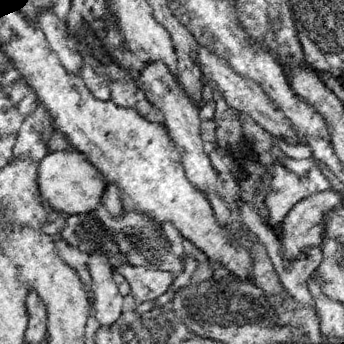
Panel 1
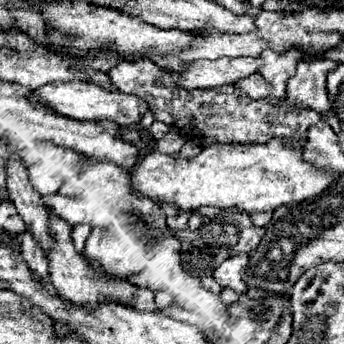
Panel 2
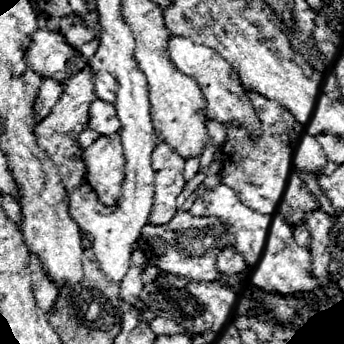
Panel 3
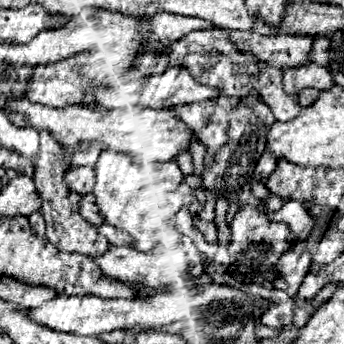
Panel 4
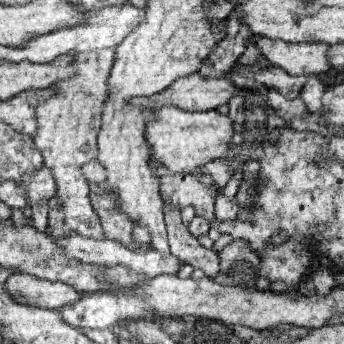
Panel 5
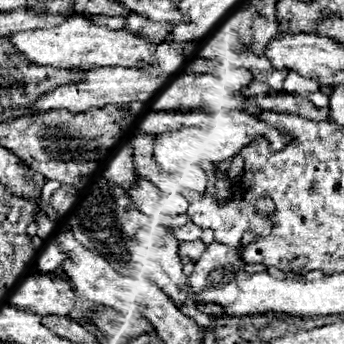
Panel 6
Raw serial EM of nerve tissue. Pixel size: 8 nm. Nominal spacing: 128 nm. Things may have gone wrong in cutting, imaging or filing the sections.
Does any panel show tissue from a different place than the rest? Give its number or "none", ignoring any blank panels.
none

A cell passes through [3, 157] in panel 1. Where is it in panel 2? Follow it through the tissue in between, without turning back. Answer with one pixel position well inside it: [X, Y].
[33, 256]

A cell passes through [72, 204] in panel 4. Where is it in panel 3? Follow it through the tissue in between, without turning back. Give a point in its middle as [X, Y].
[55, 136]

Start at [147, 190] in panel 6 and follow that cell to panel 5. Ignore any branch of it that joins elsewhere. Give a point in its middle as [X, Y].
[183, 244]

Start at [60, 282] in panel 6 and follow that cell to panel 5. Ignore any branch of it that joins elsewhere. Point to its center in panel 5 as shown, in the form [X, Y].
[24, 290]

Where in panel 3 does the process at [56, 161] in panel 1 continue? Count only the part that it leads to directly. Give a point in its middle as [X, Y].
[104, 160]

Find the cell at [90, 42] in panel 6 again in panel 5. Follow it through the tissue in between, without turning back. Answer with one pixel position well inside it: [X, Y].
[13, 26]

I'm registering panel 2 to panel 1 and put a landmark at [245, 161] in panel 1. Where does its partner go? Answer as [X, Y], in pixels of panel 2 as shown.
[214, 115]

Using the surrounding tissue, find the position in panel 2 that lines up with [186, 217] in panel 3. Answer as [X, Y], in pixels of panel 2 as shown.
[205, 209]

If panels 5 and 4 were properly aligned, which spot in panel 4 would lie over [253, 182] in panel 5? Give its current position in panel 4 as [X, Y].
[251, 178]

